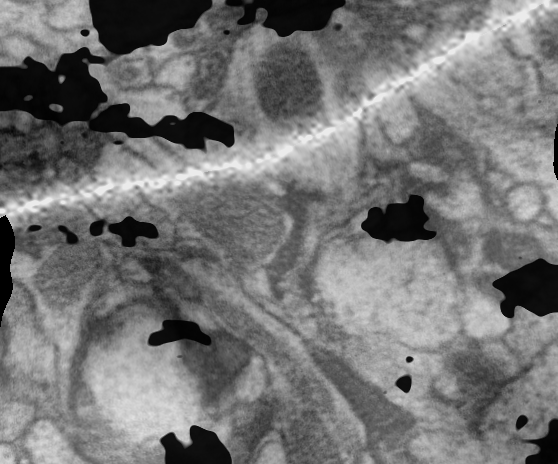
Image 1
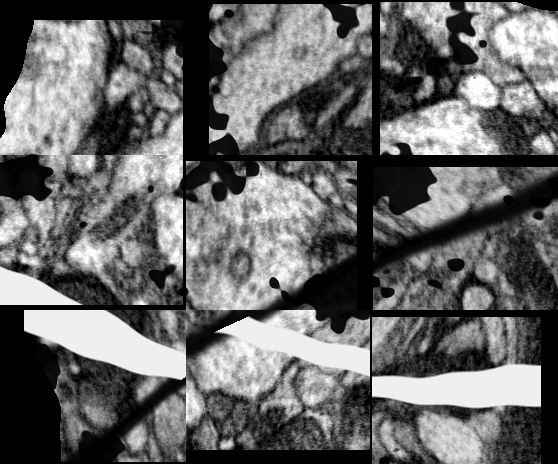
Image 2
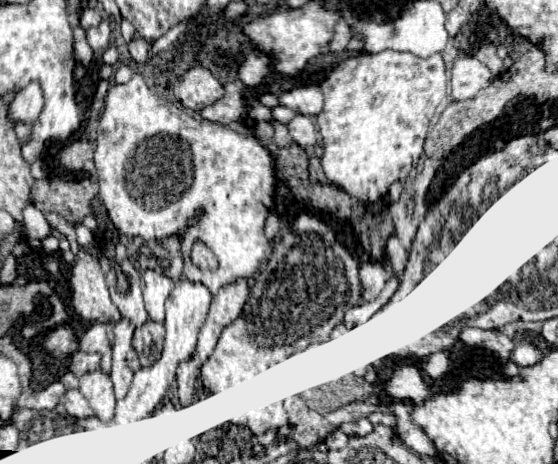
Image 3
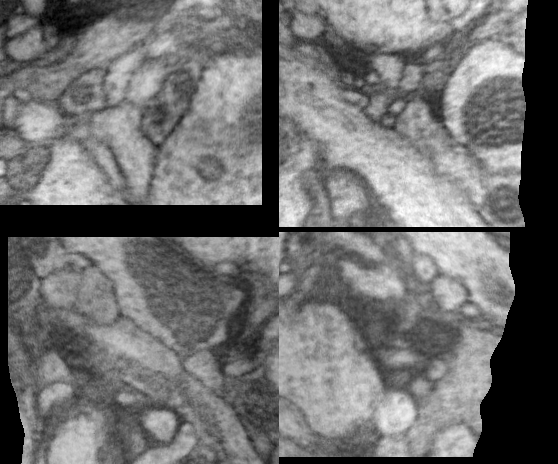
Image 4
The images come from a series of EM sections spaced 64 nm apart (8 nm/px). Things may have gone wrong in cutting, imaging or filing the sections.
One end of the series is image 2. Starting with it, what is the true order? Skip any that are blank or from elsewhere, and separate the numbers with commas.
2, 4, 1, 3

